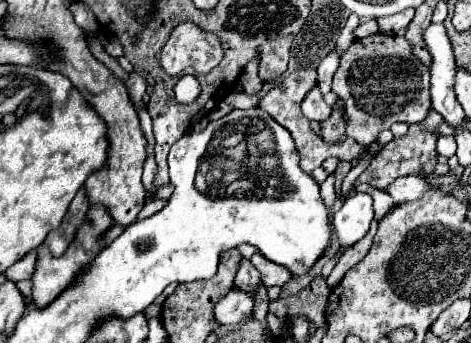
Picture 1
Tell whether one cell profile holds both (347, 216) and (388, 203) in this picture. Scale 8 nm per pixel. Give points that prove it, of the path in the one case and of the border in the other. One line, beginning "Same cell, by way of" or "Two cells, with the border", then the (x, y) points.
Two cells, with the border (354, 191), (357, 193), (368, 193), (369, 195), (371, 195), (374, 201), (374, 220)

